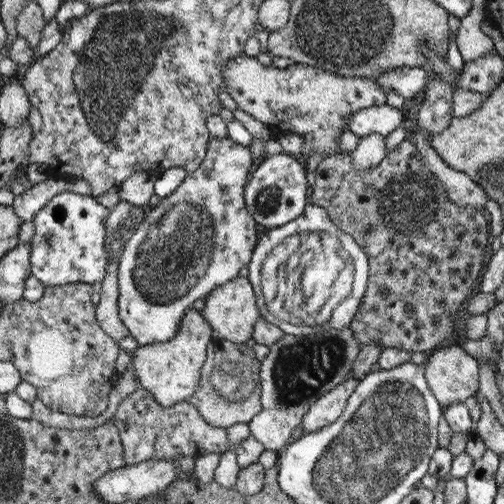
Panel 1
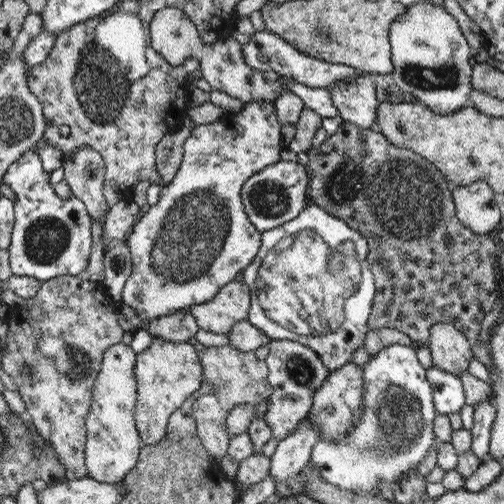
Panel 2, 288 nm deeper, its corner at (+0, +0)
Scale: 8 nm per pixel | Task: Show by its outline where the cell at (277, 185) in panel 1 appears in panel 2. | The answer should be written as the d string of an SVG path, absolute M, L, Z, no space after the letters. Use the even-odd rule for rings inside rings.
M275 162L253 174L243 186L241 186L241 204L249 218L249 222L259 232L269 232L283 222L293 220L309 202L307 202L307 190L309 190L309 174L307 168L297 162Z

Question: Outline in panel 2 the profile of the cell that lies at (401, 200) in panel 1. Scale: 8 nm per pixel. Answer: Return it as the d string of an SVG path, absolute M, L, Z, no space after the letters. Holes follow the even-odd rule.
M341 122L335 134L327 136L321 146L309 148L305 154L305 168L311 178L307 202L343 220L367 240L369 272L375 278L375 296L367 330L393 328L407 334L417 344L429 344L429 332L435 324L451 324L467 338L473 358L489 370L487 346L481 346L477 336L501 290L495 282L495 268L499 266L499 256L503 254L497 236L475 234L469 230L455 214L451 194L453 186L445 180L445 176L431 162L417 156L411 148L391 144L383 134L359 130L349 122Z

